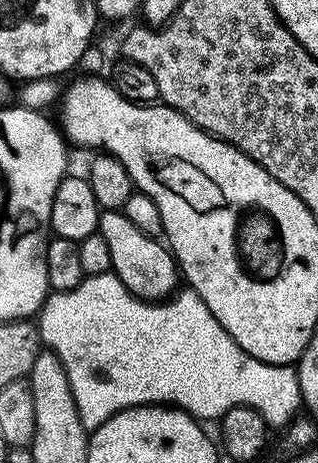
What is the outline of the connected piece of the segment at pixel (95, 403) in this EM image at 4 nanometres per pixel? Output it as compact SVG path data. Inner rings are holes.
M115 272L85 277L74 291L49 292L38 314L41 342L62 359L74 391L74 403L85 431L102 427L123 409L135 405L171 405L197 419L219 419L226 411L241 405L257 409L273 430L283 430L301 412L298 375L291 365L271 365L254 359L210 315L206 303L192 289L181 288L171 297L154 302L135 297Z

